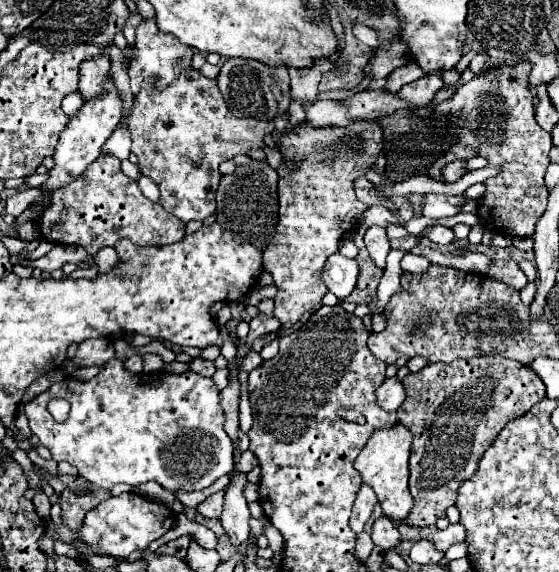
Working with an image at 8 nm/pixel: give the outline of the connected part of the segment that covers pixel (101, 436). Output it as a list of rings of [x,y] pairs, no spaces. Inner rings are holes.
[[[111,359],[103,371],[91,381],[71,381],[57,383],[57,389],[49,389],[29,401],[23,407],[23,413],[29,419],[31,431],[39,437],[41,445],[47,447],[53,459],[69,461],[77,467],[79,475],[87,481],[111,489],[117,483],[141,485],[147,481],[157,481],[165,491],[201,491],[213,485],[219,477],[229,475],[233,471],[233,441],[223,431],[225,415],[219,405],[219,389],[213,379],[201,377],[193,371],[183,375],[159,373],[159,375],[143,375],[129,373],[123,367],[123,359]],[[53,397],[65,397],[71,403],[69,419],[65,423],[57,423],[47,411],[47,401]]]

